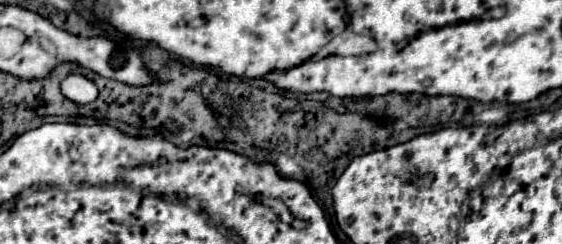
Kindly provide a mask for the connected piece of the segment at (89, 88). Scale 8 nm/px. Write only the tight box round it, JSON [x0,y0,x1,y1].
[63,75,99,105]

